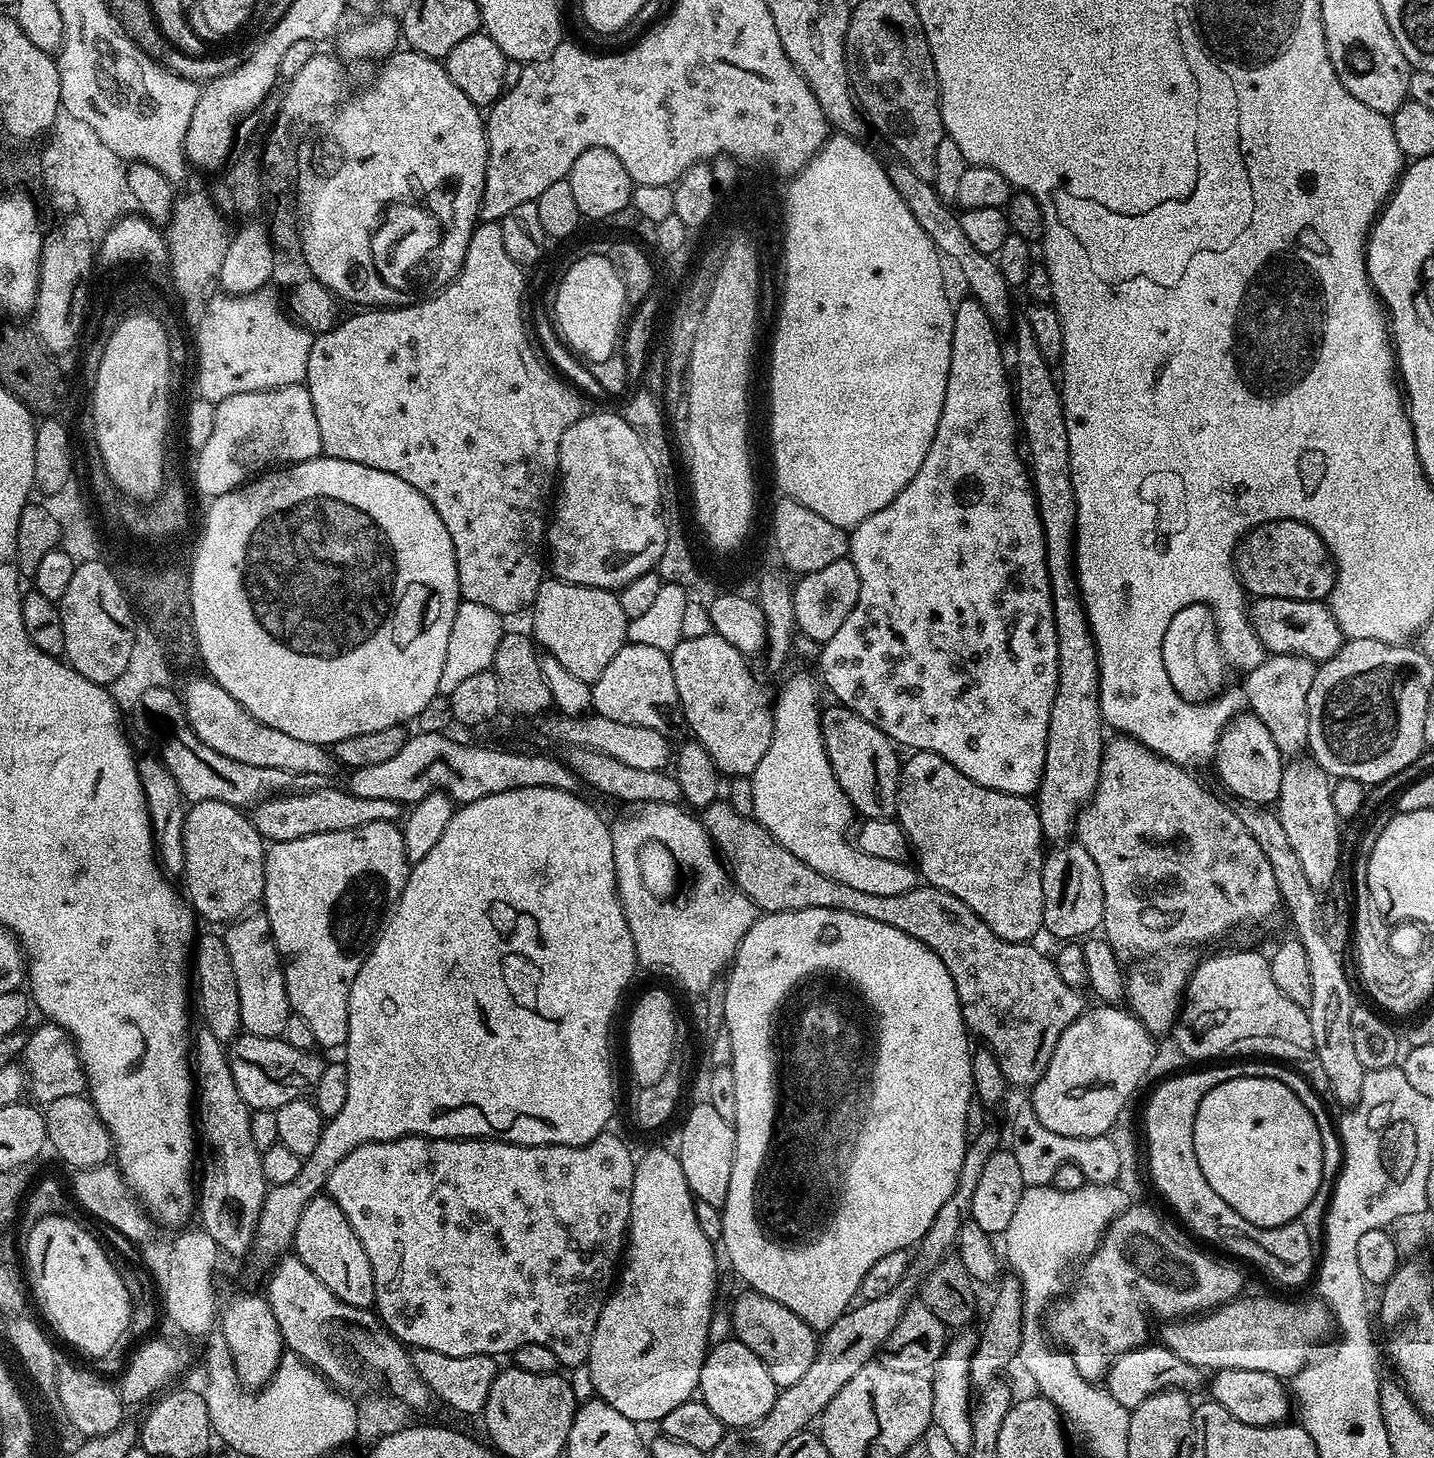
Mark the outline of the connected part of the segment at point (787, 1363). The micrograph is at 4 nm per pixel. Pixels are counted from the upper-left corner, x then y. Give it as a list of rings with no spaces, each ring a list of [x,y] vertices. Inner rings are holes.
[[[744,1290],[744,1293],[732,1304],[732,1328],[735,1339],[741,1340],[770,1370],[777,1389],[794,1386],[810,1370],[810,1362],[816,1357],[817,1333],[808,1321],[798,1318],[794,1310],[786,1310],[782,1302],[766,1298],[760,1292]]]

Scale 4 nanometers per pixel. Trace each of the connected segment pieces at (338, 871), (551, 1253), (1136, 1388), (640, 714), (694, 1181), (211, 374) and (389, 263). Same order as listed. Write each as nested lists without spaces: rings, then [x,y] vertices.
[[[370,822],[366,826],[358,826],[354,830],[338,830],[326,834],[310,834],[306,838],[294,838],[293,840],[275,841],[264,854],[264,894],[262,897],[262,912],[270,922],[272,936],[276,940],[276,951],[281,957],[287,958],[284,964],[284,985],[288,995],[289,1009],[298,1018],[303,1018],[310,1025],[310,1031],[314,1033],[314,1042],[321,1049],[340,1048],[343,1049],[348,1042],[348,1031],[350,1030],[350,986],[362,970],[362,962],[368,956],[373,943],[382,927],[382,916],[380,911],[384,908],[384,896],[399,897],[402,889],[408,881],[410,861],[404,849],[404,833],[395,823]]]
[[[611,1131],[601,1132],[598,1138],[591,1140],[589,1144],[582,1146],[522,1146],[521,1144],[507,1144],[501,1140],[432,1140],[429,1136],[403,1136],[390,1142],[370,1142],[350,1150],[338,1166],[328,1176],[326,1194],[338,1204],[342,1214],[350,1222],[358,1242],[362,1242],[362,1250],[366,1250],[366,1258],[370,1258],[370,1266],[374,1270],[374,1290],[376,1291],[375,1311],[378,1319],[401,1344],[412,1348],[425,1348],[426,1350],[438,1350],[438,1354],[450,1354],[451,1356],[483,1356],[503,1357],[503,1352],[515,1353],[518,1346],[537,1344],[546,1346],[546,1350],[554,1353],[565,1369],[571,1370],[585,1363],[590,1354],[590,1338],[594,1338],[594,1326],[598,1326],[598,1314],[602,1310],[605,1300],[608,1299],[610,1289],[614,1284],[614,1277],[618,1272],[618,1265],[622,1260],[622,1253],[626,1248],[626,1233],[628,1231],[628,1219],[631,1210],[631,1187],[634,1186],[634,1174],[637,1161],[632,1158],[632,1152],[616,1136],[611,1136]]]
[[[1149,1342],[1143,1348],[1135,1348],[1118,1357],[1106,1373],[1106,1387],[1115,1401],[1122,1402],[1129,1410],[1137,1408],[1150,1394],[1164,1392],[1167,1388],[1179,1388],[1181,1392],[1195,1393],[1195,1388],[1204,1380],[1205,1373],[1201,1369],[1190,1366],[1190,1362],[1182,1362],[1178,1354],[1174,1354],[1159,1342]]]
[[[625,643],[592,684],[592,708],[602,717],[626,725],[645,726],[674,736],[682,726],[671,655],[645,643]]]
[[[707,1102],[696,1104],[688,1112],[684,1125],[680,1128],[680,1150],[678,1157],[689,1190],[701,1204],[723,1208],[726,1193],[730,1191],[730,1174],[734,1170],[736,1153],[736,1130],[733,1124],[726,1122],[718,1110]]]
[[[271,287],[251,292],[248,296],[213,295],[207,301],[205,317],[195,329],[196,360],[200,363],[200,392],[203,399],[220,404],[234,394],[269,392],[271,388],[285,388],[291,384],[303,385],[308,379],[308,359],[313,333],[283,311],[276,309],[276,296]]]
[[[412,202],[391,205],[372,236],[371,258],[376,273],[384,284],[391,286],[396,292],[402,292],[402,289],[409,286],[410,275],[415,272],[423,258],[440,245],[440,222],[434,212],[422,208],[425,207]]]

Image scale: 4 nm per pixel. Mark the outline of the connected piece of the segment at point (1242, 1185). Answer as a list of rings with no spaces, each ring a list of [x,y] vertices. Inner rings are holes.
[[[1241,1076],[1214,1086],[1198,1106],[1192,1137],[1198,1166],[1202,1166],[1206,1182],[1210,1182],[1210,1190],[1214,1190],[1226,1206],[1242,1214],[1246,1222],[1277,1228],[1299,1221],[1310,1198],[1314,1198],[1312,1188],[1316,1188],[1316,1180],[1320,1180],[1320,1140],[1316,1140],[1310,1114],[1296,1104],[1296,1096],[1292,1096],[1288,1088],[1280,1088],[1280,1084],[1272,1084],[1272,1080],[1244,1080]]]

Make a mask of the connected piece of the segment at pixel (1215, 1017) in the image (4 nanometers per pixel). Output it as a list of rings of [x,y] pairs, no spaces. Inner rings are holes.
[[[1224,952],[1221,956],[1212,956],[1209,960],[1204,960],[1195,965],[1192,969],[1192,975],[1188,977],[1188,986],[1184,990],[1178,1019],[1170,1033],[1171,1039],[1176,1039],[1176,1048],[1184,1056],[1189,1056],[1192,1060],[1200,1060],[1196,1062],[1212,1062],[1215,1056],[1220,1056],[1223,1052],[1236,1052],[1239,1048],[1244,1048],[1247,1044],[1269,1044],[1277,1061],[1280,1062],[1299,1062],[1309,1059],[1314,1052],[1314,1034],[1312,1033],[1312,1017],[1308,1015],[1305,1005],[1298,1002],[1290,1002],[1290,998],[1286,998],[1286,994],[1282,994],[1282,990],[1278,990],[1278,986],[1274,986],[1274,978],[1268,969],[1269,957],[1263,956],[1260,952]]]

